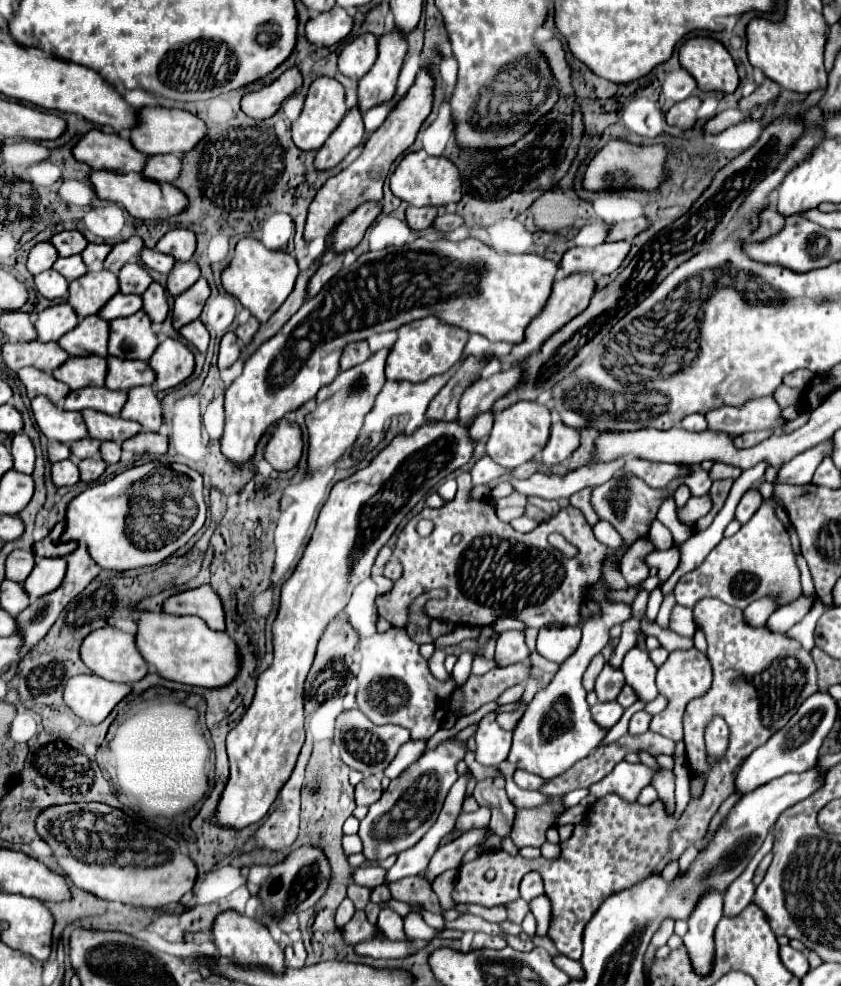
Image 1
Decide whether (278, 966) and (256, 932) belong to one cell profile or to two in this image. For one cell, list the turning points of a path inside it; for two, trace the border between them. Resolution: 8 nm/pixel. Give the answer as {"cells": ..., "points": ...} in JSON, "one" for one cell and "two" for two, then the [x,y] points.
{"cells":"one","points":[[277,955]]}

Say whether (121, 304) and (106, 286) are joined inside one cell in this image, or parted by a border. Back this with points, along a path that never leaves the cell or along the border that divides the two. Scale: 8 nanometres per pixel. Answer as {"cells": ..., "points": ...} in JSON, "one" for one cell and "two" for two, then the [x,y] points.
{"cells":"two","points":[[98,314],[100,312],[100,309],[102,309],[102,307],[116,293],[120,292]]}

